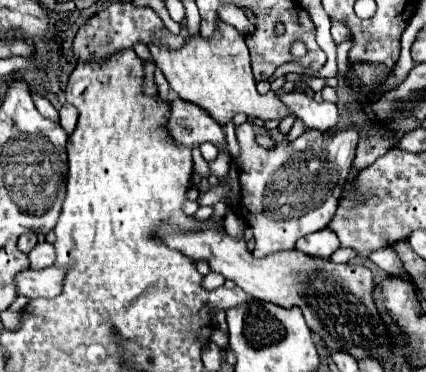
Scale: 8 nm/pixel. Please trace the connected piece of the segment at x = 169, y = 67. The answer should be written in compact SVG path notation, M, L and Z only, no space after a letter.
M223 20L217 22L213 40L205 40L201 34L195 34L187 36L185 48L177 48L177 52L169 52L169 48L157 48L157 44L149 44L149 50L173 92L177 92L183 100L207 110L221 126L231 122L239 112L247 116L259 116L261 120L277 120L291 114L291 110L273 92L265 96L257 92L245 38Z

